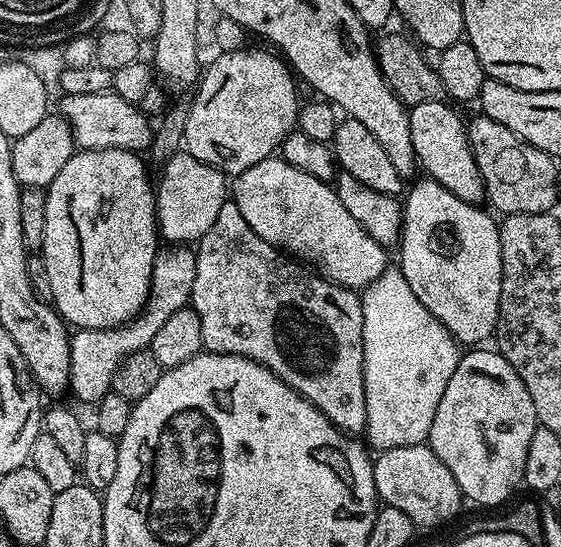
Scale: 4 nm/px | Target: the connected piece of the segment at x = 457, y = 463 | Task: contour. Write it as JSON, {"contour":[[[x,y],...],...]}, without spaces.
{"contour":[[[477,346],[466,351],[462,355],[461,361],[455,366],[455,374],[451,374],[451,382],[447,382],[447,390],[443,390],[439,410],[435,410],[435,422],[431,422],[427,443],[432,448],[433,453],[443,462],[443,466],[447,466],[447,470],[451,470],[451,478],[455,478],[461,495],[466,501],[474,500],[475,503],[482,504],[485,508],[493,508],[496,504],[503,503],[516,490],[517,484],[519,488],[519,485],[524,481],[525,467],[527,466],[527,446],[531,446],[531,438],[535,435],[538,426],[535,402],[531,402],[531,394],[527,394],[527,386],[523,386],[523,378],[519,378],[519,374],[515,374],[511,362],[507,362],[507,358],[503,358],[496,350],[488,352],[485,346]]]}

